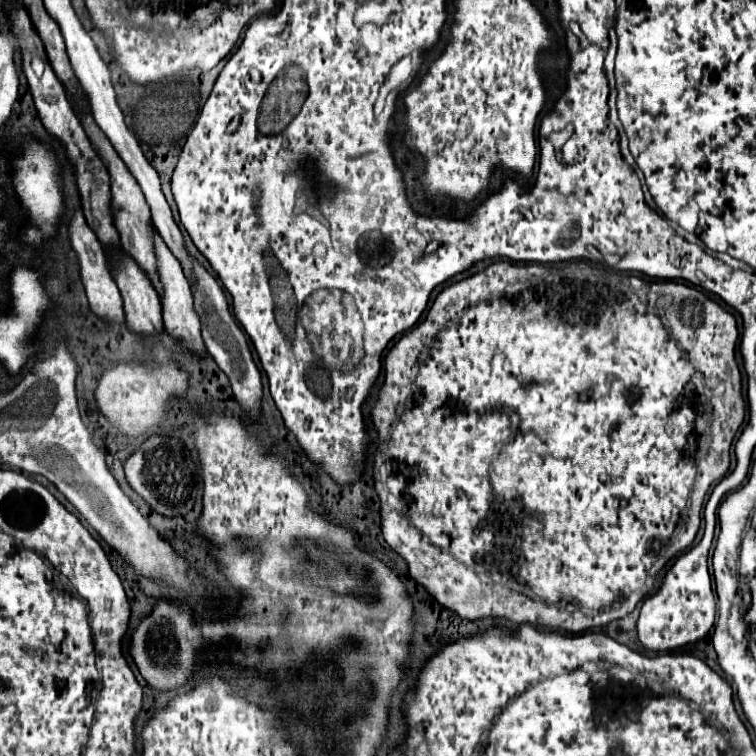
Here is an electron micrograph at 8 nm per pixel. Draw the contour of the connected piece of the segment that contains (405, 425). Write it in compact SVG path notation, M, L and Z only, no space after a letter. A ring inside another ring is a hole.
M497 261L491 263L487 269L457 281L449 287L445 287L433 301L427 317L407 331L385 355L385 379L375 395L375 405L371 407L371 423L377 429L377 451L373 455L373 483L375 491L381 501L381 529L383 537L389 543L393 551L397 551L401 557L405 557L409 565L409 575L421 583L443 607L455 611L459 617L477 621L477 619L495 619L495 621L507 621L511 627L519 627L525 623L531 623L535 627L545 629L561 629L567 633L579 633L591 627L603 627L615 619L623 619L629 615L641 599L629 599L633 593L643 593L647 587L649 571L661 571L673 557L683 553L685 547L689 547L697 535L701 525L701 512L704 499L711 483L719 481L727 475L730 467L731 441L741 427L746 414L746 401L742 395L741 371L735 361L735 343L739 339L735 317L725 311L719 303L705 297L699 289L675 283L675 281L641 281L637 277L629 277L621 271L611 271L607 267L595 267L587 261L569 261L561 265L547 265L547 263L531 263L531 265L513 265L509 261Z

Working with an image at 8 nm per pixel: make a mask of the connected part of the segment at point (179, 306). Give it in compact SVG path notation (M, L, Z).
M151 225L151 237L153 237L153 247L155 247L155 259L157 259L157 275L159 275L159 281L161 281L161 287L163 287L163 297L161 297L161 305L163 305L163 323L165 323L165 329L173 335L173 337L179 337L187 343L187 347L195 353L205 353L205 345L201 343L201 333L199 333L199 319L193 311L193 297L191 297L191 291L189 291L189 281L187 277L183 275L183 269L181 269L181 263L177 263L177 257L171 253L171 249L165 245L163 237L159 235L159 231Z

